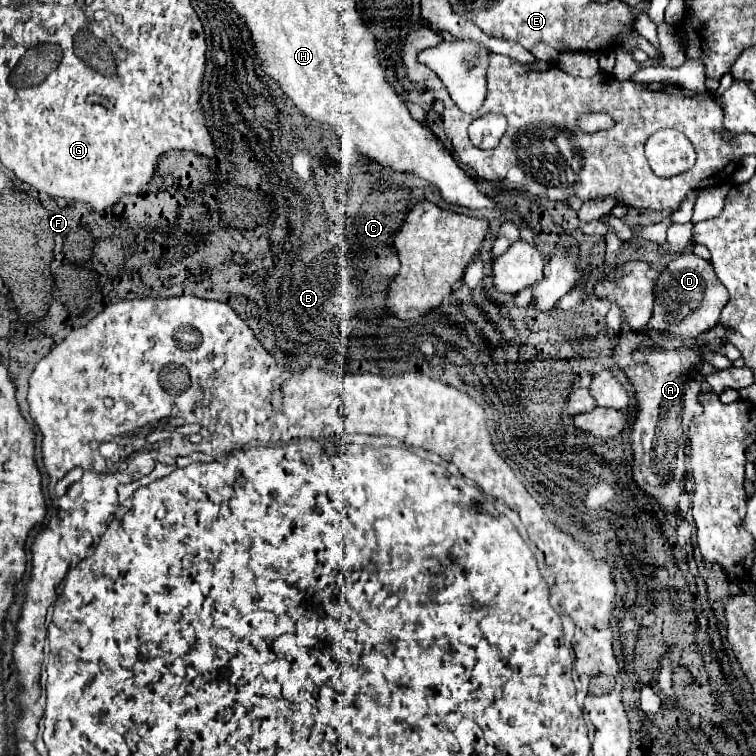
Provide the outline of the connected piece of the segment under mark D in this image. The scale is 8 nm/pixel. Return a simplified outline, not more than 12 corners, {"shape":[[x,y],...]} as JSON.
{"shape":[[696,254],[656,282],[650,332],[696,338],[714,328],[728,290]]}

